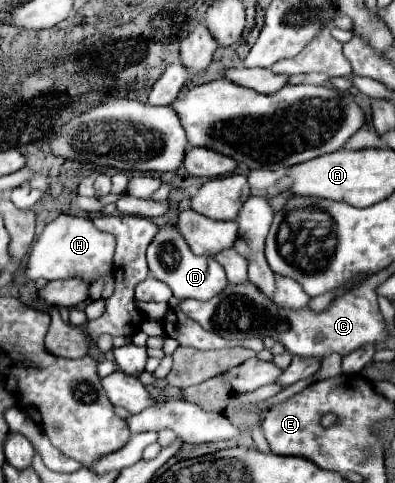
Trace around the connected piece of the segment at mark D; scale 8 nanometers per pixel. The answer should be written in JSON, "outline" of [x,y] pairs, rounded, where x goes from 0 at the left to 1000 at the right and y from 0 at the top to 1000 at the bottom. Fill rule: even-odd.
{"outline":[[[413,470],[382,499],[372,516],[372,545],[377,561],[392,578],[413,582],[433,602],[438,615],[463,623],[463,619],[534,619],[539,611],[559,607],[575,590],[575,573],[565,553],[539,536],[539,532],[499,532],[484,524],[478,507],[463,499],[463,491],[448,482],[443,470]]]}

